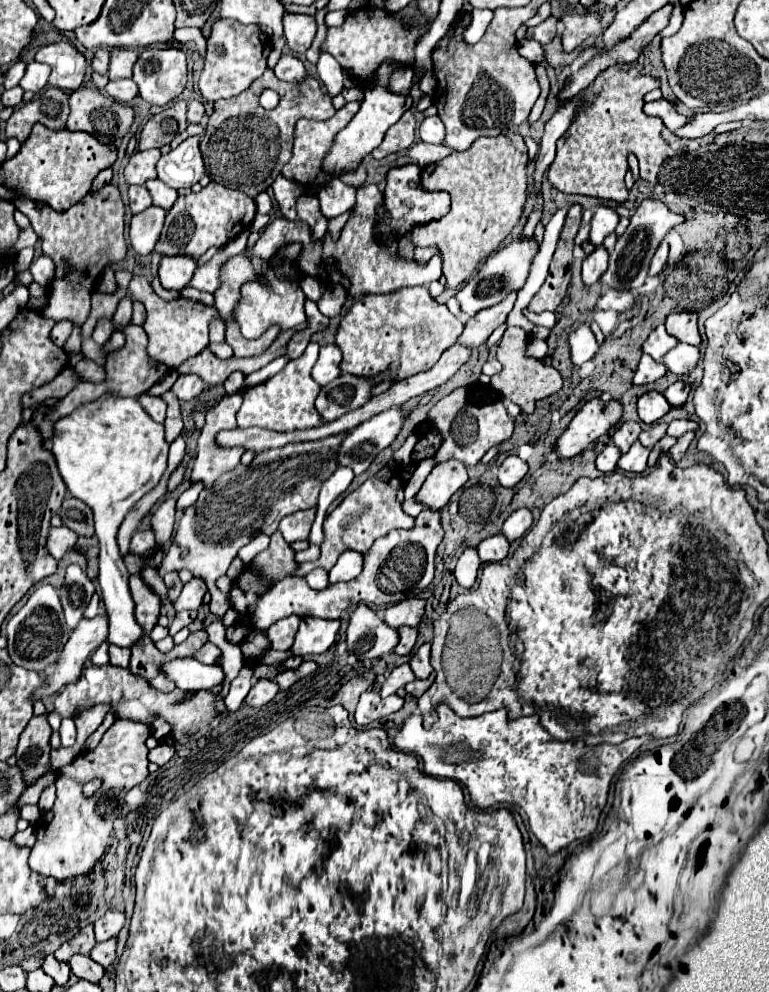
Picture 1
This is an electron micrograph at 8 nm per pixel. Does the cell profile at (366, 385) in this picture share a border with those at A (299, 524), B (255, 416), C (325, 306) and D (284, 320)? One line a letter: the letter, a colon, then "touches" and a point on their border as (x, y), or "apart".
A: apart
B: touches (315, 407)
C: apart
D: apart

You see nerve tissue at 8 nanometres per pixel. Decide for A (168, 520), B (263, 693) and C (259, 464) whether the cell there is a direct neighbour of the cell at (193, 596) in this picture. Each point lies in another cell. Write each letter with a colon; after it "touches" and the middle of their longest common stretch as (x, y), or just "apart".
A: apart
B: apart
C: touches (202, 579)

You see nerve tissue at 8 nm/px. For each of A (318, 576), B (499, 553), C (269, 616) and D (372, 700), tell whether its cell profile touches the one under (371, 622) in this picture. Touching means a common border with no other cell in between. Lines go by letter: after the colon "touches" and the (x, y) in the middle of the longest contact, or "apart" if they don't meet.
A: apart
B: apart
C: touches (358, 604)
D: apart

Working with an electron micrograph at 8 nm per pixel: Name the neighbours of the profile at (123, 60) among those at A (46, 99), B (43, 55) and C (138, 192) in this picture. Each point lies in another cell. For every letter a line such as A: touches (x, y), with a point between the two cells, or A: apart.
A: apart
B: apart
C: apart

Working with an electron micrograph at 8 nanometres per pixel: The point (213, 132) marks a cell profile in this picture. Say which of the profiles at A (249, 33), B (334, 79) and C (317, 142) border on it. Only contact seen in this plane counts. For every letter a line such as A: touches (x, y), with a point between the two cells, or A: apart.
A: touches (242, 91)
B: touches (324, 89)
C: touches (293, 135)

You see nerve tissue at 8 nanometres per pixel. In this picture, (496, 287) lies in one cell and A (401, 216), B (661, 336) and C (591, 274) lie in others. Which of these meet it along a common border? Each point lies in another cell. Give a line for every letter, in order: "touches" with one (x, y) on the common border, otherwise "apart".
A: apart
B: apart
C: apart

